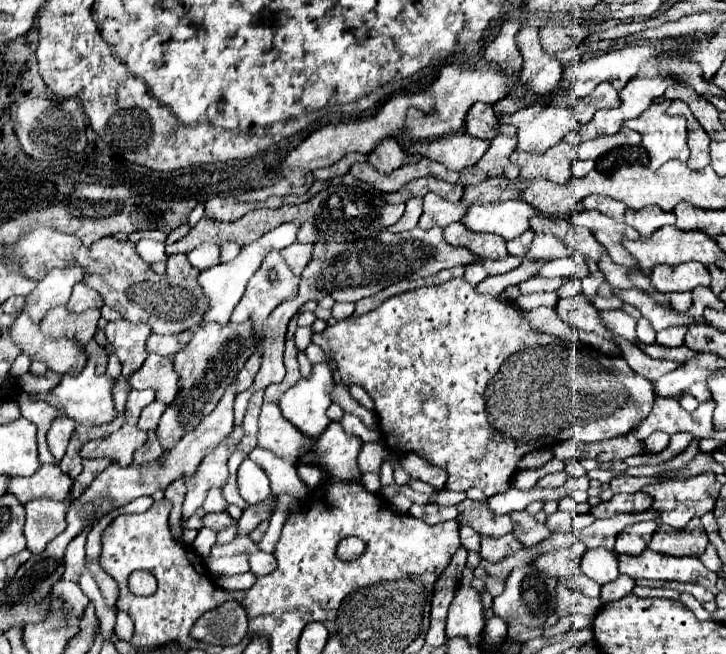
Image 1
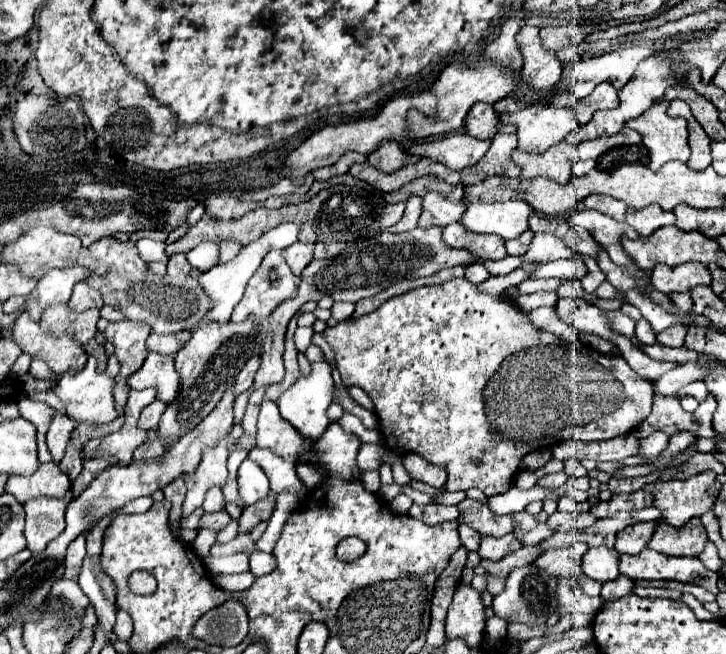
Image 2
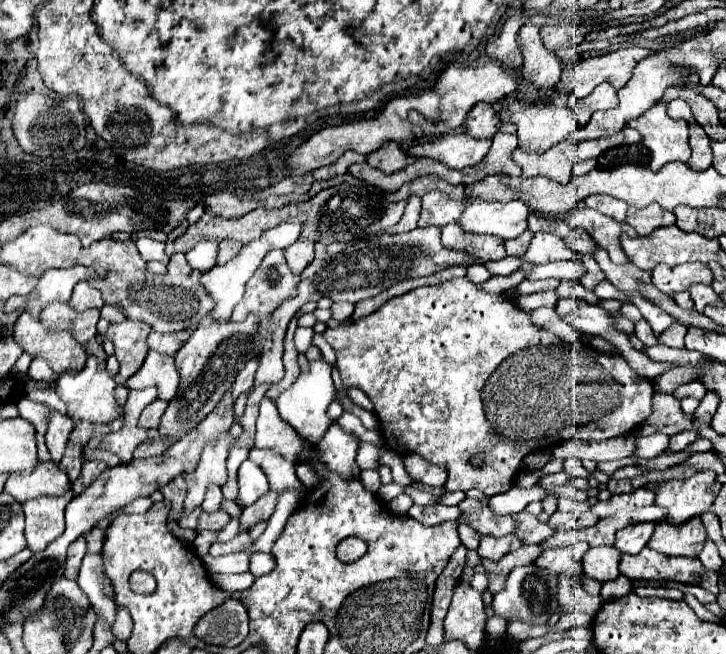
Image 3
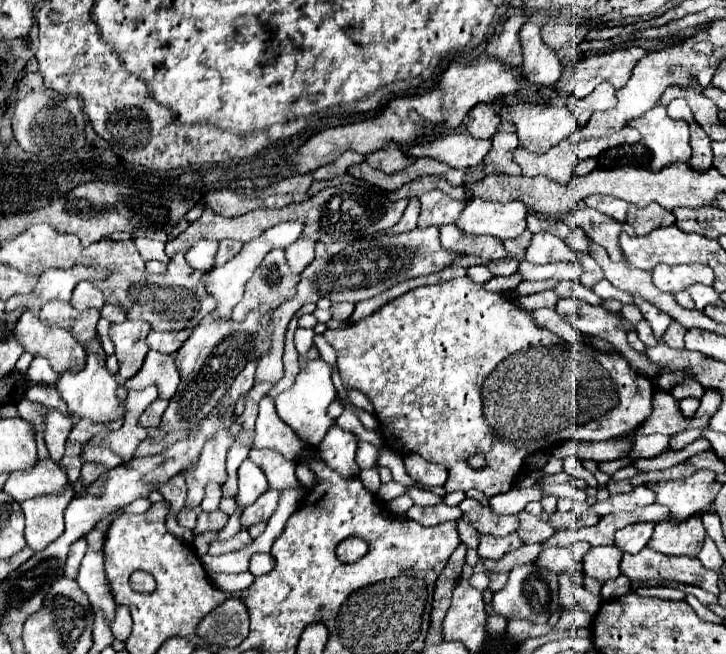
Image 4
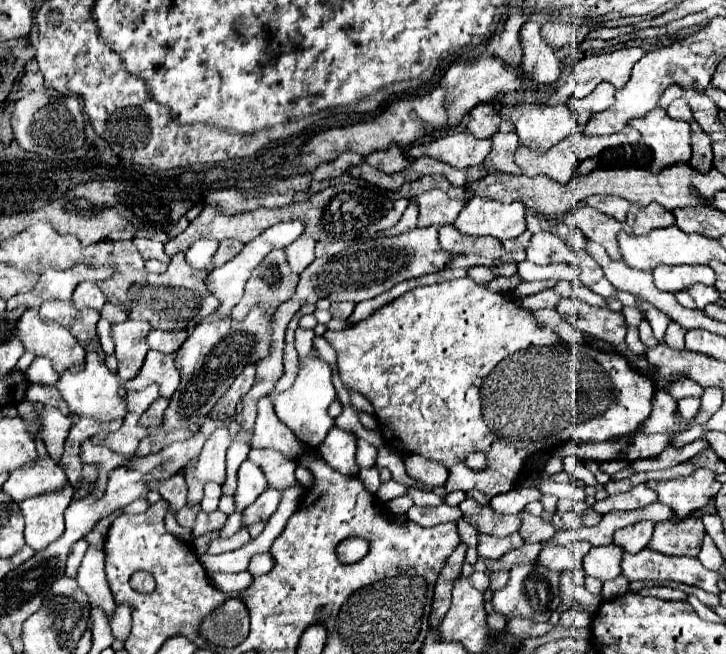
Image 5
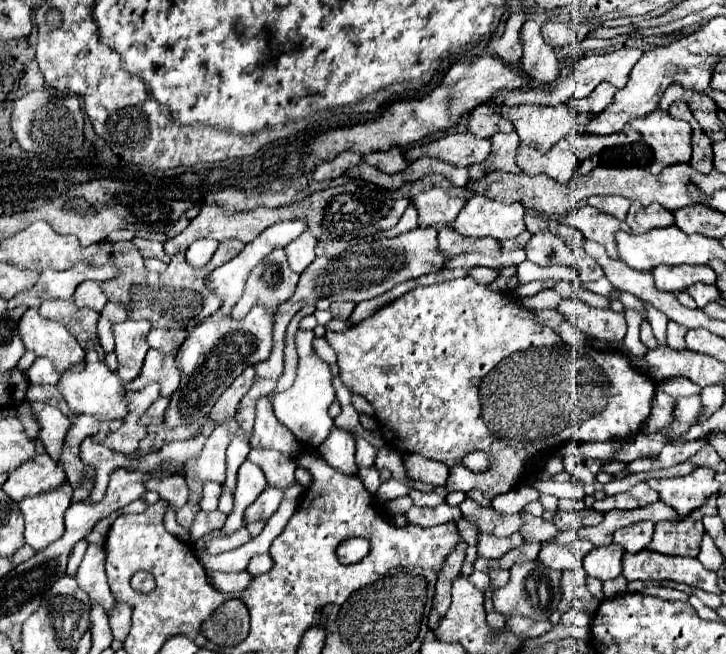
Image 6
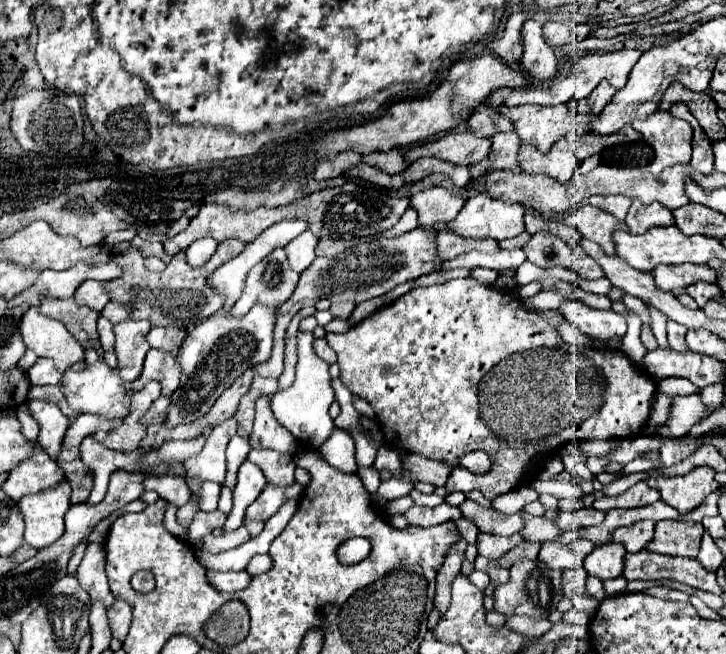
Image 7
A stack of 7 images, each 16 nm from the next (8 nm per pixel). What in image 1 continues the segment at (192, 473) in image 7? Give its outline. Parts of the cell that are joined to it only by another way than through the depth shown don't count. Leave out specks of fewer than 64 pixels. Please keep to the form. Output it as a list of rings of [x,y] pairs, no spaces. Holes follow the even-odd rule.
[[[236,428],[228,436],[228,440],[224,440],[218,448],[208,450],[198,472],[194,476],[184,478],[188,492],[186,492],[186,500],[184,500],[182,520],[188,520],[204,504],[206,492],[210,488],[222,488],[226,484],[226,480],[228,480],[228,452],[232,452],[232,448],[236,448],[236,444],[238,444],[238,440],[230,440],[230,438],[242,438],[242,430]]]

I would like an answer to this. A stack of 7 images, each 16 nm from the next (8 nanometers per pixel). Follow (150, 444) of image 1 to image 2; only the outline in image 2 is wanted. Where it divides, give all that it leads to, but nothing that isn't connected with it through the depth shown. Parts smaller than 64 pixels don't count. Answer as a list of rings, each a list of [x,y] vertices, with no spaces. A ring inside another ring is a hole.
[[[148,430],[148,440],[146,444],[142,444],[133,454],[134,461],[144,461],[162,456],[164,446],[160,444],[160,438],[156,434],[156,430]]]

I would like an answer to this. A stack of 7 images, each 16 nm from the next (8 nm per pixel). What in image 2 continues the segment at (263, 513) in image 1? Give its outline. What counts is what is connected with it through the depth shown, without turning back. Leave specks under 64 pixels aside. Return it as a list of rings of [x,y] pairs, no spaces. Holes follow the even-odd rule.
[[[272,492],[268,498],[260,500],[258,504],[252,504],[252,506],[244,508],[244,512],[242,512],[240,520],[238,520],[238,524],[240,524],[238,534],[248,534],[248,532],[252,532],[252,528],[254,528],[258,522],[262,522],[262,520],[270,520],[274,500],[276,500],[276,494]]]

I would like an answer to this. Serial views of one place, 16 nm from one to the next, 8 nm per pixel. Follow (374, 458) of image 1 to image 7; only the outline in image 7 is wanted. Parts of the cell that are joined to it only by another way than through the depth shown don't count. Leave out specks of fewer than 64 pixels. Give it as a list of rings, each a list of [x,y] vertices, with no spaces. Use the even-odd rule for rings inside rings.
[[[352,430],[350,434],[354,436],[354,442],[356,442],[356,464],[358,466],[372,466],[374,458],[376,458],[374,444],[370,444],[368,440],[364,440],[364,436],[358,434],[356,430]]]

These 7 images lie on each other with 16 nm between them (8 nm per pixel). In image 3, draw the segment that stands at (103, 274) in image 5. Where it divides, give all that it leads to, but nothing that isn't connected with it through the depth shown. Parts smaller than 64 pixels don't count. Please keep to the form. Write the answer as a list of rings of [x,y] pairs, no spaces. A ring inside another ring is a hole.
[[[72,266],[66,270],[48,270],[36,284],[36,288],[26,296],[14,296],[6,302],[6,312],[12,310],[26,310],[32,312],[32,316],[40,316],[42,308],[52,302],[68,302],[72,296],[74,284],[80,280],[94,278],[96,272],[86,266]]]

